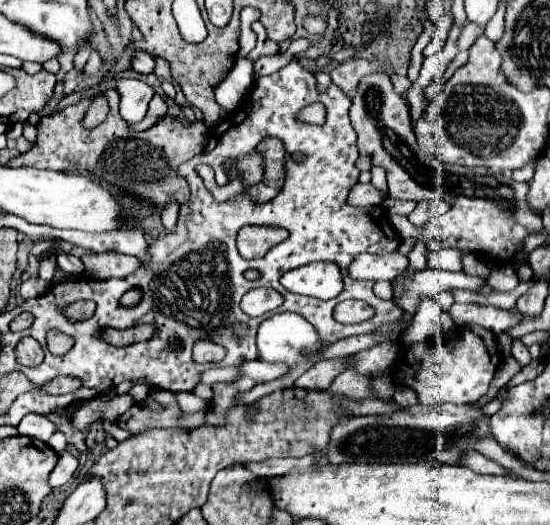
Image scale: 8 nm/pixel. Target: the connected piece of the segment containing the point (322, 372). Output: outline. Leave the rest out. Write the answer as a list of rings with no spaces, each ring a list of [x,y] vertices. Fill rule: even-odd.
[[[333,359],[333,361],[321,361],[315,367],[311,367],[305,375],[301,375],[295,385],[301,389],[325,389],[333,379],[345,371],[349,365],[345,359]]]

